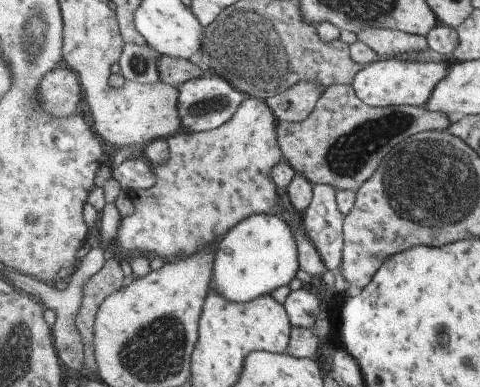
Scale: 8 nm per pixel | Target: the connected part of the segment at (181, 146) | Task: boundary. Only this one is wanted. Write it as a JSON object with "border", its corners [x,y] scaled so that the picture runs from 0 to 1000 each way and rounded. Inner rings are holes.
{"border":[[[523,248],[500,271],[492,297],[458,331],[425,341],[377,339],[352,354],[350,372],[356,388],[352,421],[342,429],[317,426],[329,463],[325,478],[313,491],[271,491],[265,499],[277,525],[279,548],[254,566],[250,576],[250,602],[242,618],[242,661],[250,656],[256,667],[275,674],[281,661],[298,656],[310,667],[344,664],[344,677],[356,677],[440,636],[438,628],[444,628],[456,607],[467,610],[513,561],[531,553],[577,553],[594,566],[617,602],[625,638],[625,695],[644,711],[669,713],[677,705],[683,690],[665,646],[656,643],[652,620],[640,612],[638,592],[627,589],[623,571],[617,571],[613,548],[596,548],[581,535],[579,478],[567,455],[569,432],[592,411],[579,354],[579,323],[575,295],[558,264]],[[490,494],[502,499],[498,535],[494,525],[473,519],[490,504]]]}

